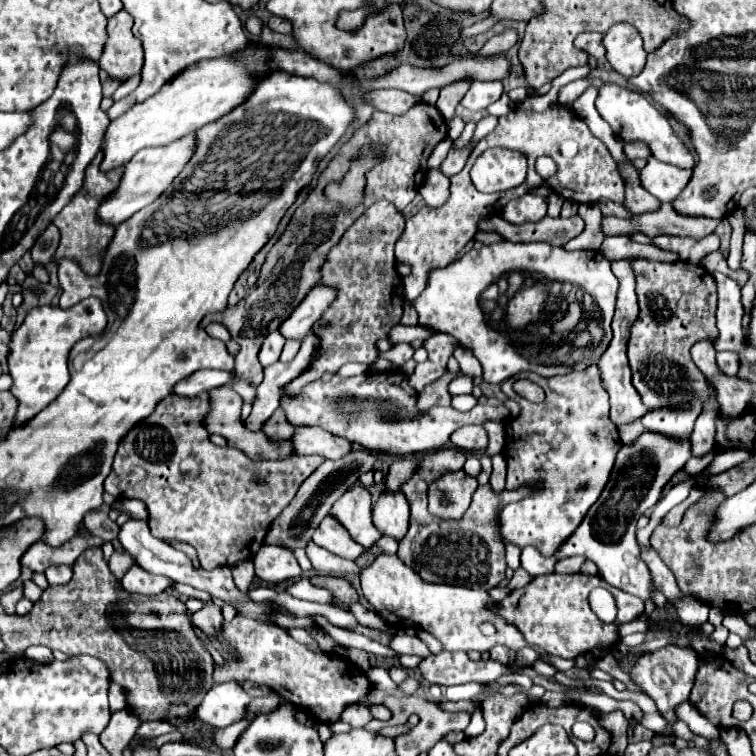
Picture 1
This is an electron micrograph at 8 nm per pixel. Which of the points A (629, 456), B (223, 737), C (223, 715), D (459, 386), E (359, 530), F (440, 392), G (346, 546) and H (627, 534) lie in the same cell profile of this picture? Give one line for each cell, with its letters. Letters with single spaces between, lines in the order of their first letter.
A H
B
C
D
E
F
G

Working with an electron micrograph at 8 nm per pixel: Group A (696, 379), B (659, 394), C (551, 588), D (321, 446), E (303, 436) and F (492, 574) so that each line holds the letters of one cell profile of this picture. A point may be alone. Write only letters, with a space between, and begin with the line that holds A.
A B
C
D E
F

